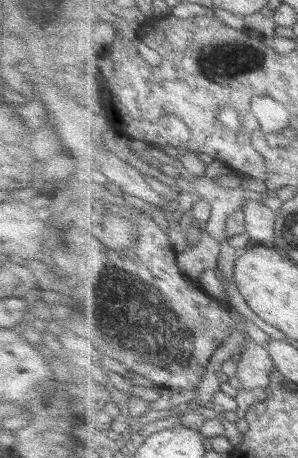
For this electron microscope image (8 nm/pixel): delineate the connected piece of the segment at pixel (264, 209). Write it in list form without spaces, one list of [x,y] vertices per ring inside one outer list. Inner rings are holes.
[[[246,201],[243,210],[246,211],[249,237],[253,237],[260,245],[274,245],[277,239],[278,212],[267,207],[264,202]]]

